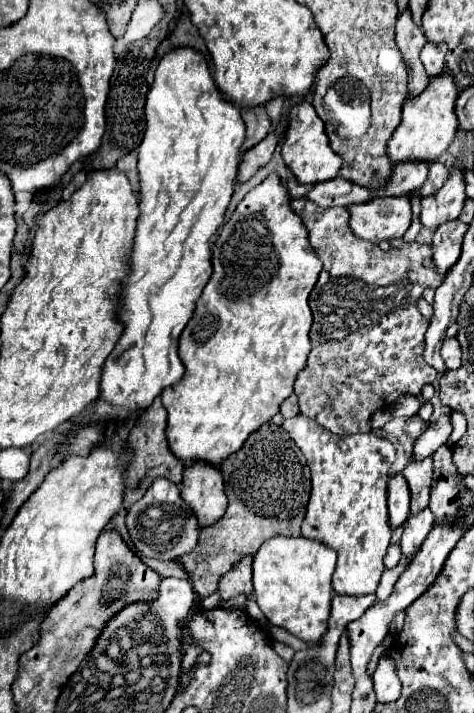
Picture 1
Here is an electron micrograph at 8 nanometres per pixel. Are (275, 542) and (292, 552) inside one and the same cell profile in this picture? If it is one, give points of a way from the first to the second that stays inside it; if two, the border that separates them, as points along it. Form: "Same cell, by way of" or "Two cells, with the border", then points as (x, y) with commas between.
Same cell, by way of (284, 550)

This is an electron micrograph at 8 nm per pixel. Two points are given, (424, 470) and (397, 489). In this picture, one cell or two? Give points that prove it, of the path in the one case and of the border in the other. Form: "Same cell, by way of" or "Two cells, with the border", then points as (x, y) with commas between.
Two cells, with the border (402, 473), (402, 475), (404, 475), (405, 477), (405, 482), (408, 482), (409, 490), (411, 493), (409, 515)

